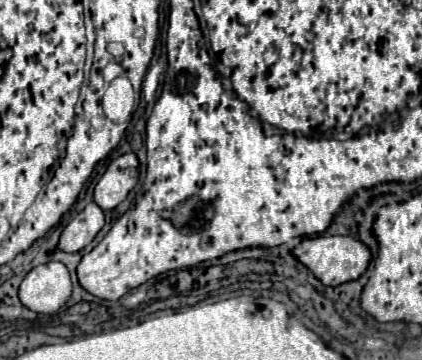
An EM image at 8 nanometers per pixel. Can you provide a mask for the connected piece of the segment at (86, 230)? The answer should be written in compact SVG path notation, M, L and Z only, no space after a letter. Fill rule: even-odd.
M89 202L83 212L79 212L63 230L61 240L59 240L59 250L63 252L79 252L87 244L93 242L97 232L105 224L105 214L103 210L95 204Z

